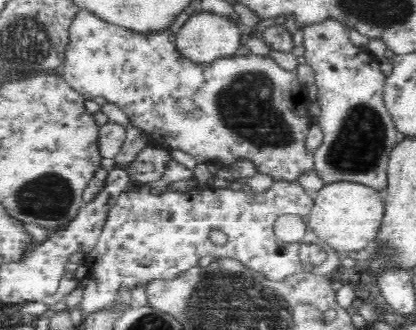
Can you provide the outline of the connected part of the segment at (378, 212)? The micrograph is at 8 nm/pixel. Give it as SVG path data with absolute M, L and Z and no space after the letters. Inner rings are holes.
M345 180L324 182L320 190L312 194L313 202L307 216L307 228L318 240L326 242L340 255L369 248L376 238L383 220L383 196L369 186Z

